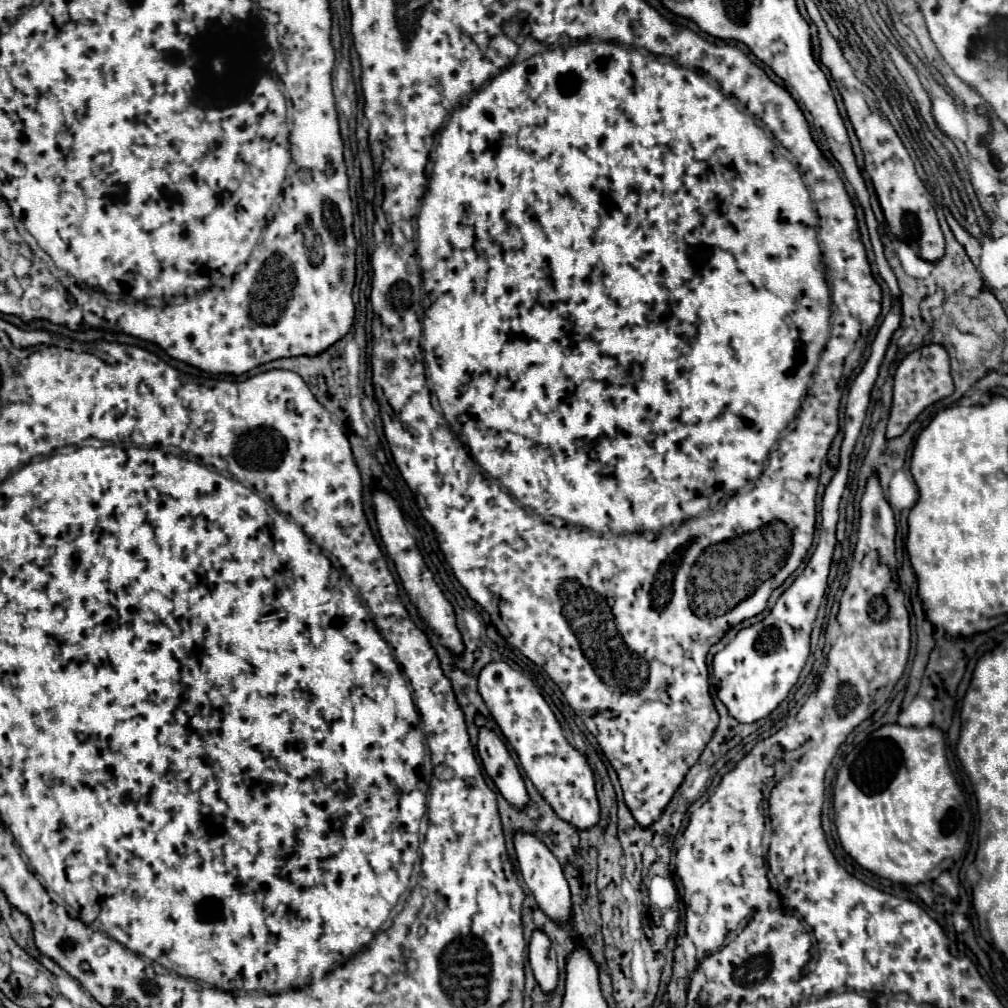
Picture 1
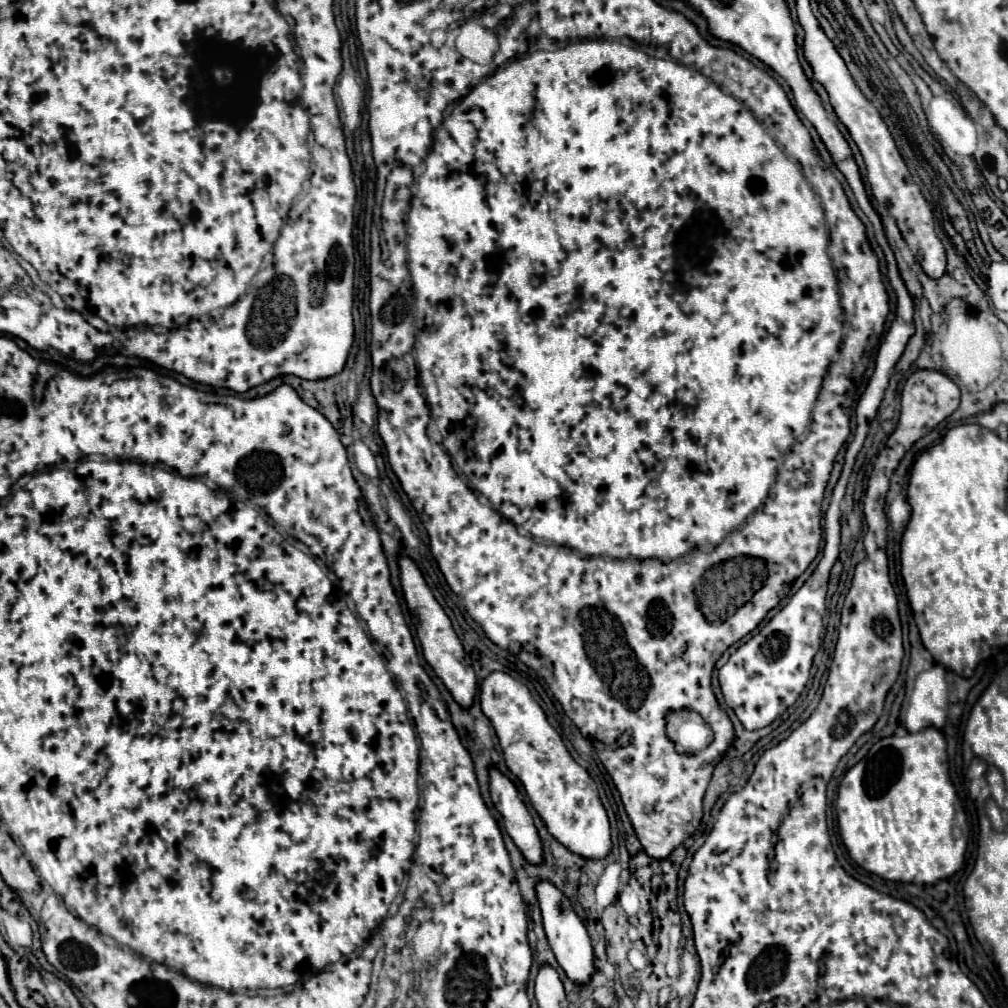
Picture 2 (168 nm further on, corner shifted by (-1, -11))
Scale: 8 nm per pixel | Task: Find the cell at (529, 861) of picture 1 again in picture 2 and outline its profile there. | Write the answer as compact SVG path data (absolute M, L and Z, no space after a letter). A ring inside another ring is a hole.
M540 881L536 885L536 893L538 893L540 909L542 909L544 931L546 931L548 943L556 955L558 965L564 969L566 977L570 981L574 981L576 985L590 983L590 979L594 975L594 955L592 955L592 945L590 945L590 937L586 933L584 923L578 919L578 915L570 907L570 901L566 897L562 897L562 893L558 893L558 889L554 889L554 885L550 885L548 881Z

